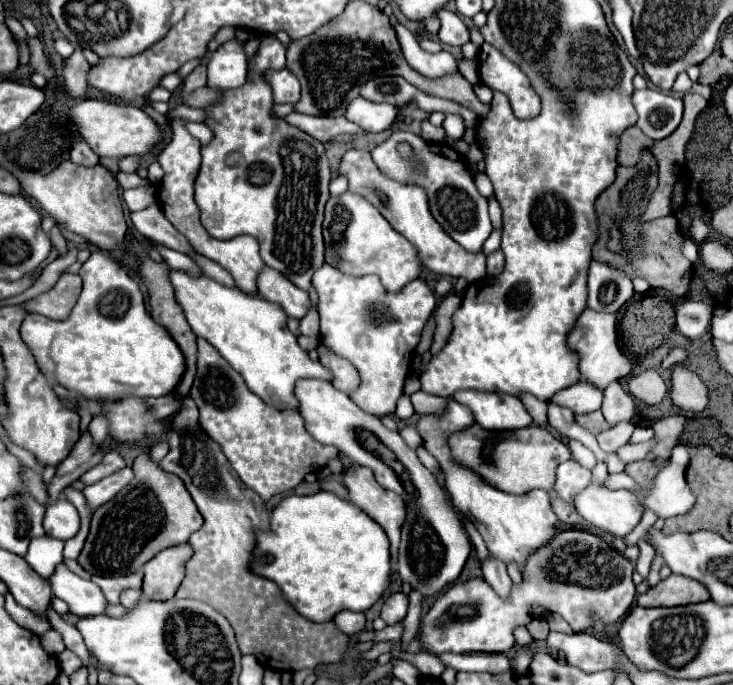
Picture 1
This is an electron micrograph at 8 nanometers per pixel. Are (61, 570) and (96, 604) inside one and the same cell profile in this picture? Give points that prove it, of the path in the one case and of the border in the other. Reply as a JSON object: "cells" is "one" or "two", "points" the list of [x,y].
{"cells":"one","points":[[81,592]]}

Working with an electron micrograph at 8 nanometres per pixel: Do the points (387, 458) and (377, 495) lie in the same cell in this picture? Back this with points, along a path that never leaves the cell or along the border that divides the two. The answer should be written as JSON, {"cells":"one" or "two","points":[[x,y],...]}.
{"cells":"two","points":[[353,463],[372,469],[376,481],[382,487],[397,493],[404,500],[407,511],[406,520],[401,528],[401,541],[397,562],[394,563]]}

